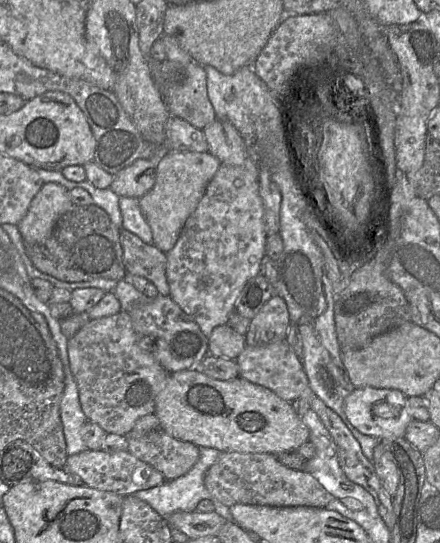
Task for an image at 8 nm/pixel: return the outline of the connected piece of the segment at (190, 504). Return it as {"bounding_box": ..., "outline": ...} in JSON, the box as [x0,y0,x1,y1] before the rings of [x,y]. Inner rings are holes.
{"bounding_box":[133,447,233,521],"outline":[[[199,447],[199,460],[193,468],[185,475],[174,479],[166,480],[159,486],[140,490],[133,495],[138,499],[150,505],[160,516],[167,519],[174,512],[193,512],[201,500],[212,500],[215,505],[215,512],[225,518],[227,521],[233,521],[229,507],[216,501],[204,485],[204,476],[207,470],[217,461],[219,455],[222,453],[214,448]]]}

